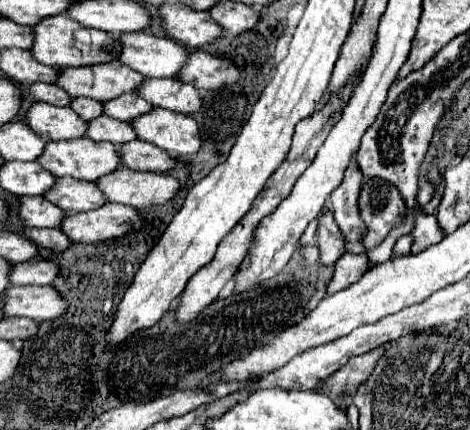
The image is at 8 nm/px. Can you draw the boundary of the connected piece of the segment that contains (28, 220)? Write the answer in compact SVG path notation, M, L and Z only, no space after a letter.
M19 197L19 219L27 227L59 227L65 211L43 197Z

